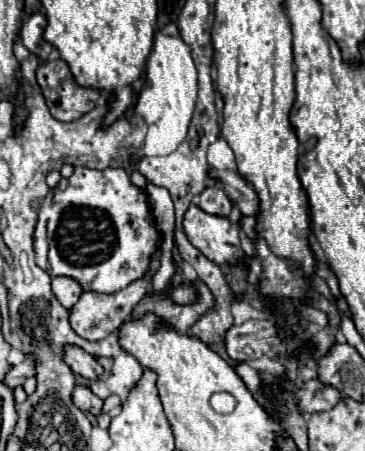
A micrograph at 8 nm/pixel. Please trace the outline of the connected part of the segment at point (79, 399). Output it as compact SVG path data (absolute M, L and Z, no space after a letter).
M77 385L77 387L75 387L75 391L73 391L73 403L75 403L81 411L89 411L89 413L93 413L95 417L99 417L101 411L103 411L103 401L101 401L97 395L93 395L91 389L85 387L85 385Z

